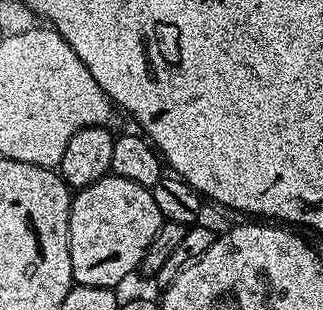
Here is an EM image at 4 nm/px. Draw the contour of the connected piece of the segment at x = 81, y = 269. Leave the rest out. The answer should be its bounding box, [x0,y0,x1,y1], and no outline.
[68,172,164,287]

